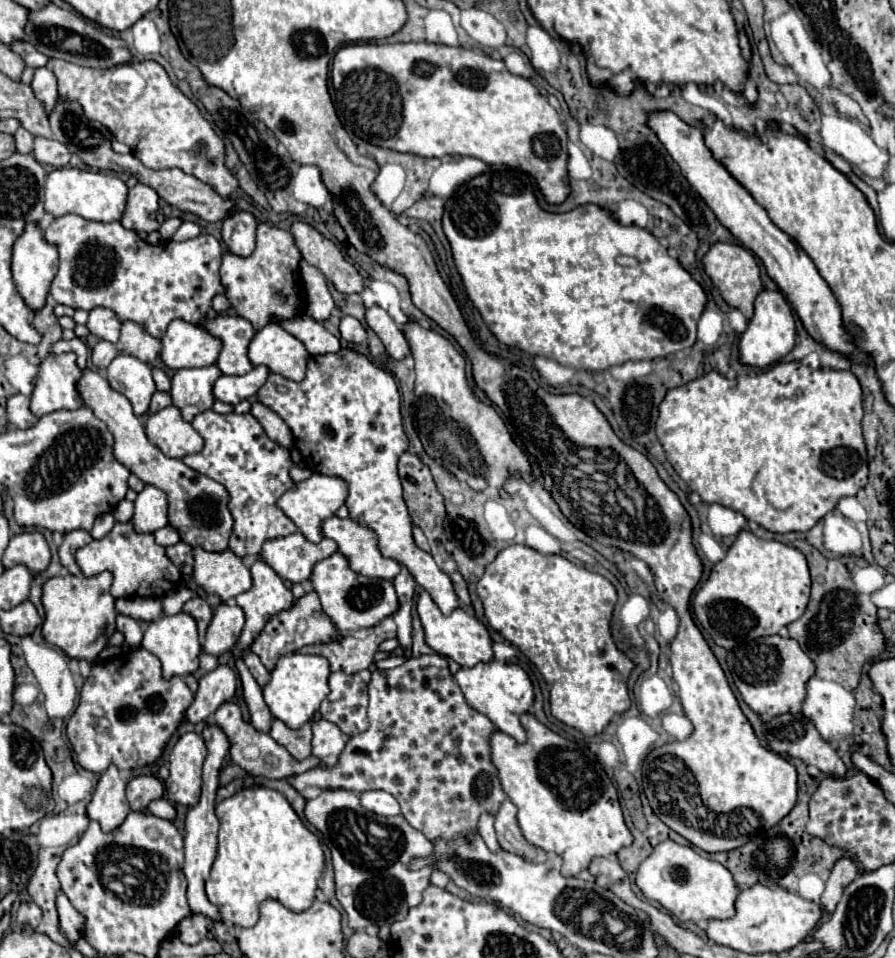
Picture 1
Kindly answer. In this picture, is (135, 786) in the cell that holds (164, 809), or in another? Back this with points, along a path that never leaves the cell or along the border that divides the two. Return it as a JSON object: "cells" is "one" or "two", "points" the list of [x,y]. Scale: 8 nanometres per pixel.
{"cells":"two","points":[[148,812],[148,806],[153,801],[165,797]]}

